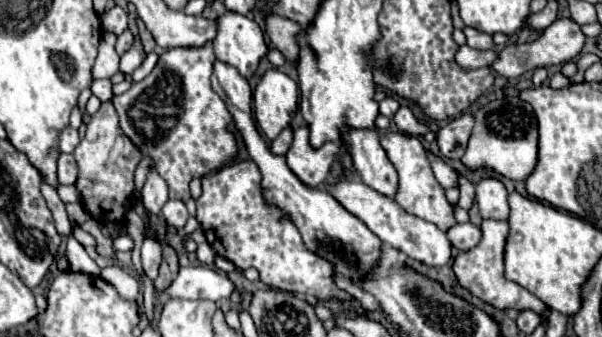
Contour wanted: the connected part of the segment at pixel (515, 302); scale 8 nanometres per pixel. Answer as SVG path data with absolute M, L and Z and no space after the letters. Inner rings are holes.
M484 219L482 225L482 239L480 243L470 249L460 253L454 259L454 273L458 277L458 283L468 289L472 295L476 295L478 299L482 299L484 303L490 303L496 309L532 309L536 313L542 313L544 303L532 295L530 291L526 291L524 287L520 287L518 283L512 283L504 277L504 243L506 243L506 231L508 231L508 223L506 221L496 221L496 219Z

